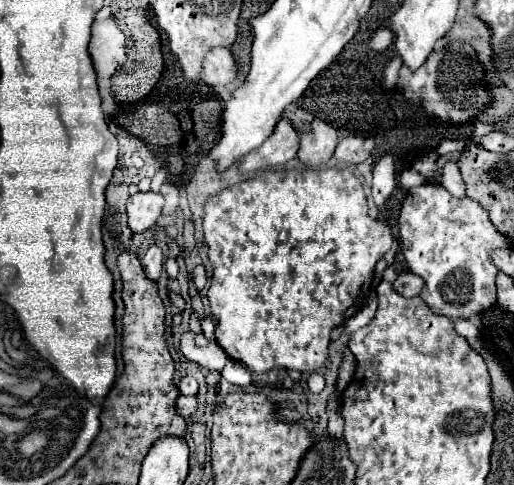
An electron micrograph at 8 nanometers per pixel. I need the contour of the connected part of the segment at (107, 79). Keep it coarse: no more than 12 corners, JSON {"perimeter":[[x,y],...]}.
{"perimeter":[[113,16],[93,22],[89,54],[101,96],[127,62],[127,36]]}

